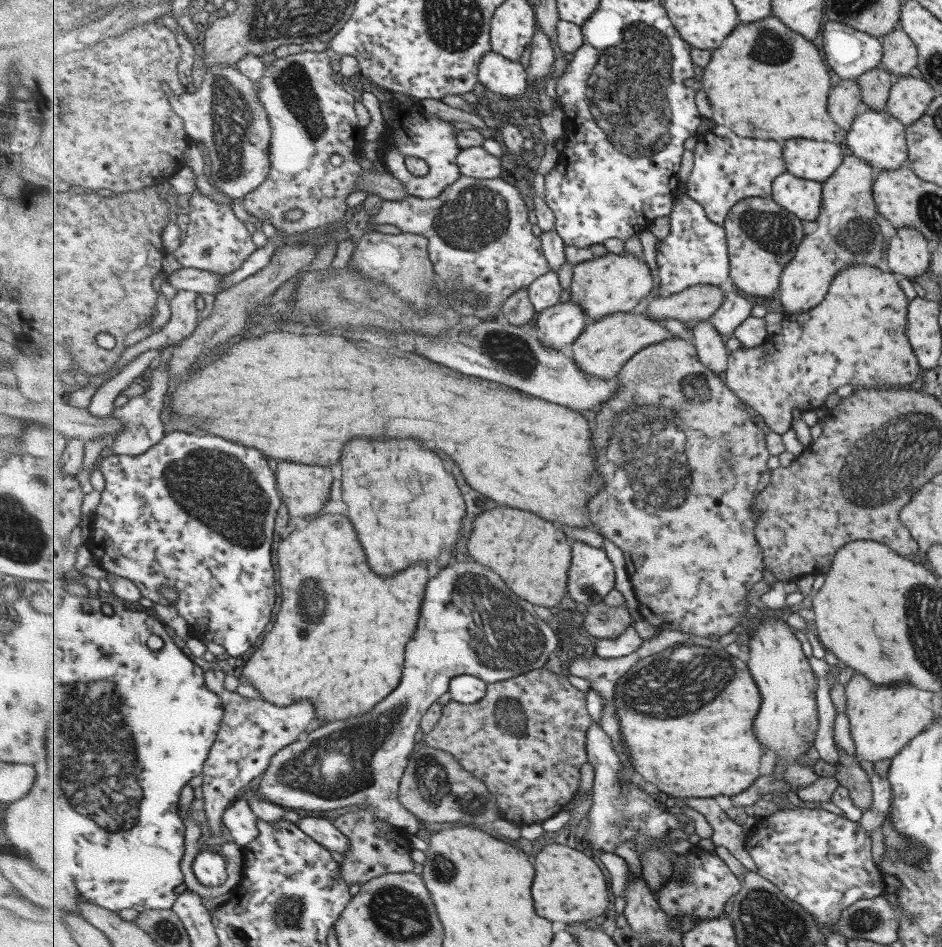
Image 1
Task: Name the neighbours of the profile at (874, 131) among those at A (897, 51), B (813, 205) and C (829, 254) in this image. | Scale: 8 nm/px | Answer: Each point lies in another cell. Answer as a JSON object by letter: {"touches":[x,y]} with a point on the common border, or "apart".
{"A":"apart","B":"apart","C":{"touches":[862,161]}}

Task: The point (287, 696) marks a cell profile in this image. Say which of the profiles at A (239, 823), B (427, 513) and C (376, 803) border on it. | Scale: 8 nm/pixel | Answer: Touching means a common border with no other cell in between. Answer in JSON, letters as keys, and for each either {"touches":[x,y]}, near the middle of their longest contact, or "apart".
{"A":"apart","B":{"touches":[367,555]},"C":{"touches":[403,668]}}

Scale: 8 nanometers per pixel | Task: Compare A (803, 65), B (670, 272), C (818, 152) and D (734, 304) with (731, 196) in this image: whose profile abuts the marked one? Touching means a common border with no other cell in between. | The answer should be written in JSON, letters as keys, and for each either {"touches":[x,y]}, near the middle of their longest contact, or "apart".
{"A":{"touches":[746,137]},"B":{"touches":[703,209]},"C":{"touches":[784,156]},"D":"apart"}

